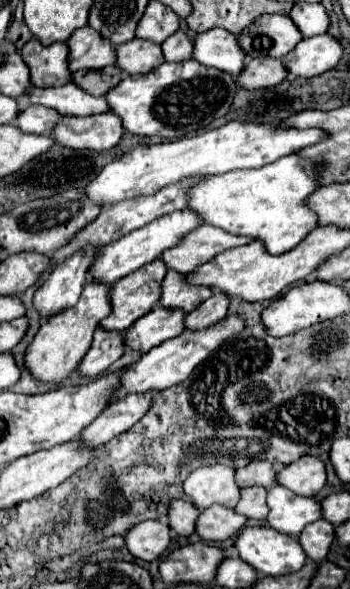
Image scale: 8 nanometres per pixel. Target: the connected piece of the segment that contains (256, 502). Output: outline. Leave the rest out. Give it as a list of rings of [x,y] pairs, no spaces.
[[[245,487],[241,491],[241,501],[237,503],[235,511],[241,515],[255,519],[255,521],[265,521],[267,519],[267,491],[263,487]]]

